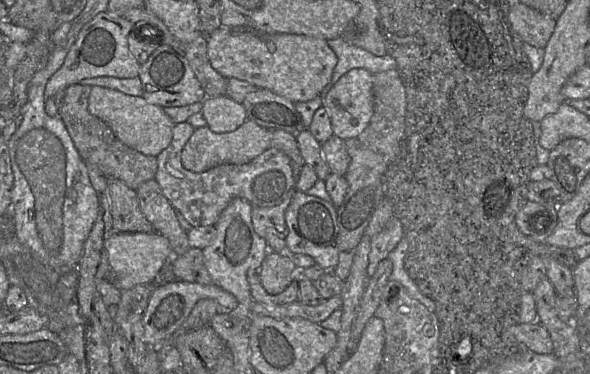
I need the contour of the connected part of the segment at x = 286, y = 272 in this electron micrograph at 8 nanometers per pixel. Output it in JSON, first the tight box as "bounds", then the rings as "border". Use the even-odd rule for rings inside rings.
{"bounds":[259,252,297,295],"border":[[[268,252],[259,268],[262,286],[270,295],[287,289],[297,276],[297,267],[288,253]]]}

